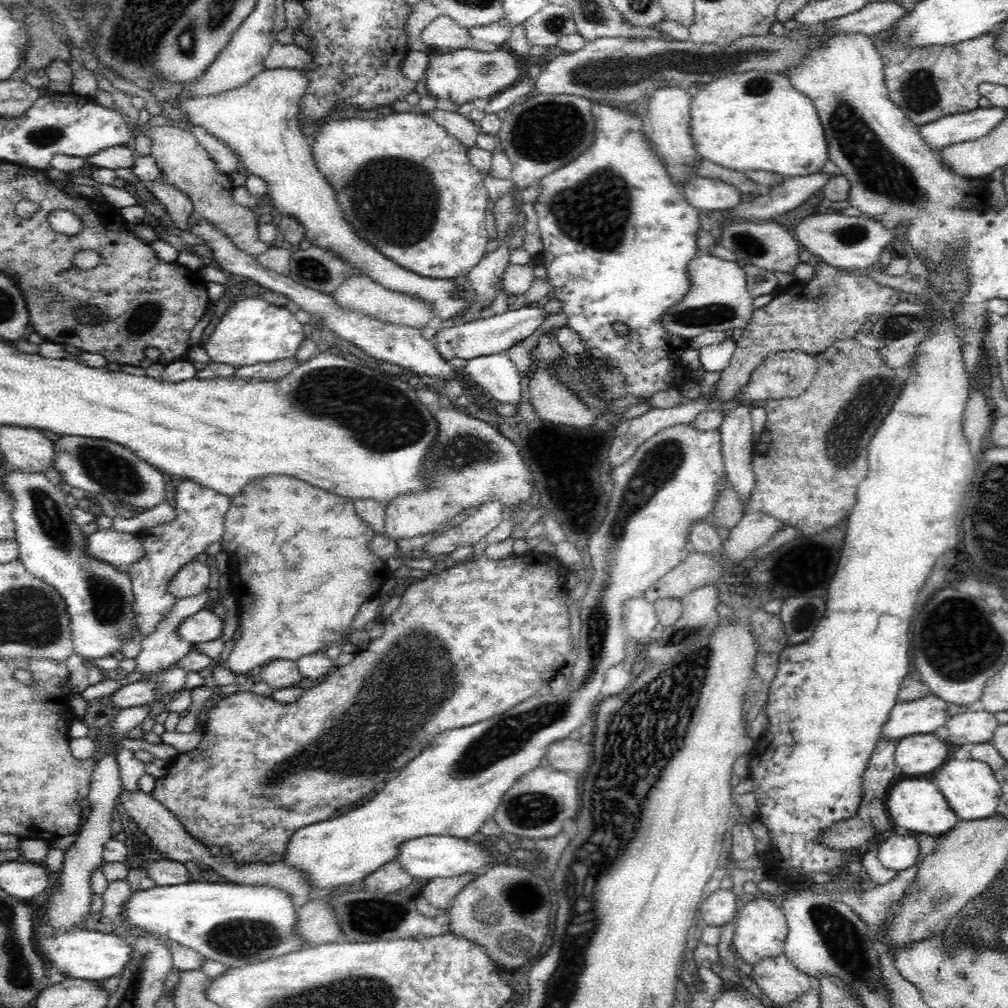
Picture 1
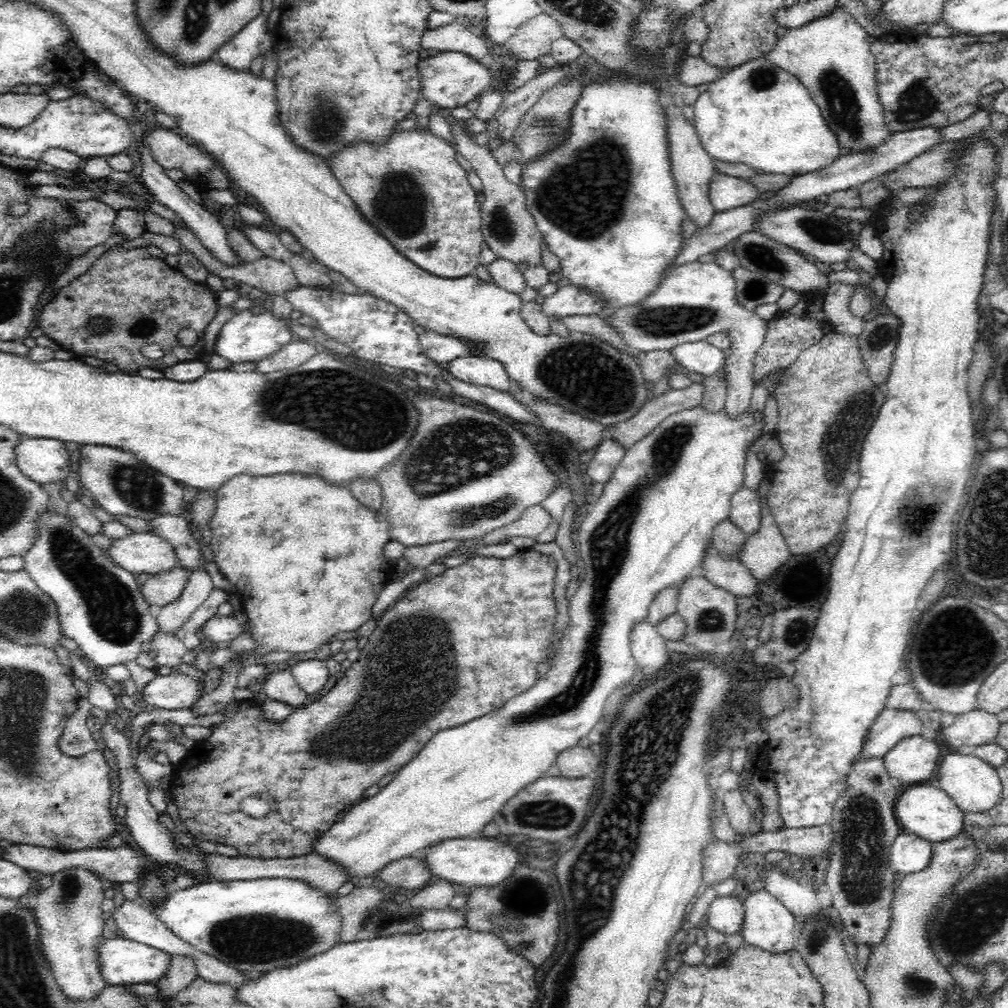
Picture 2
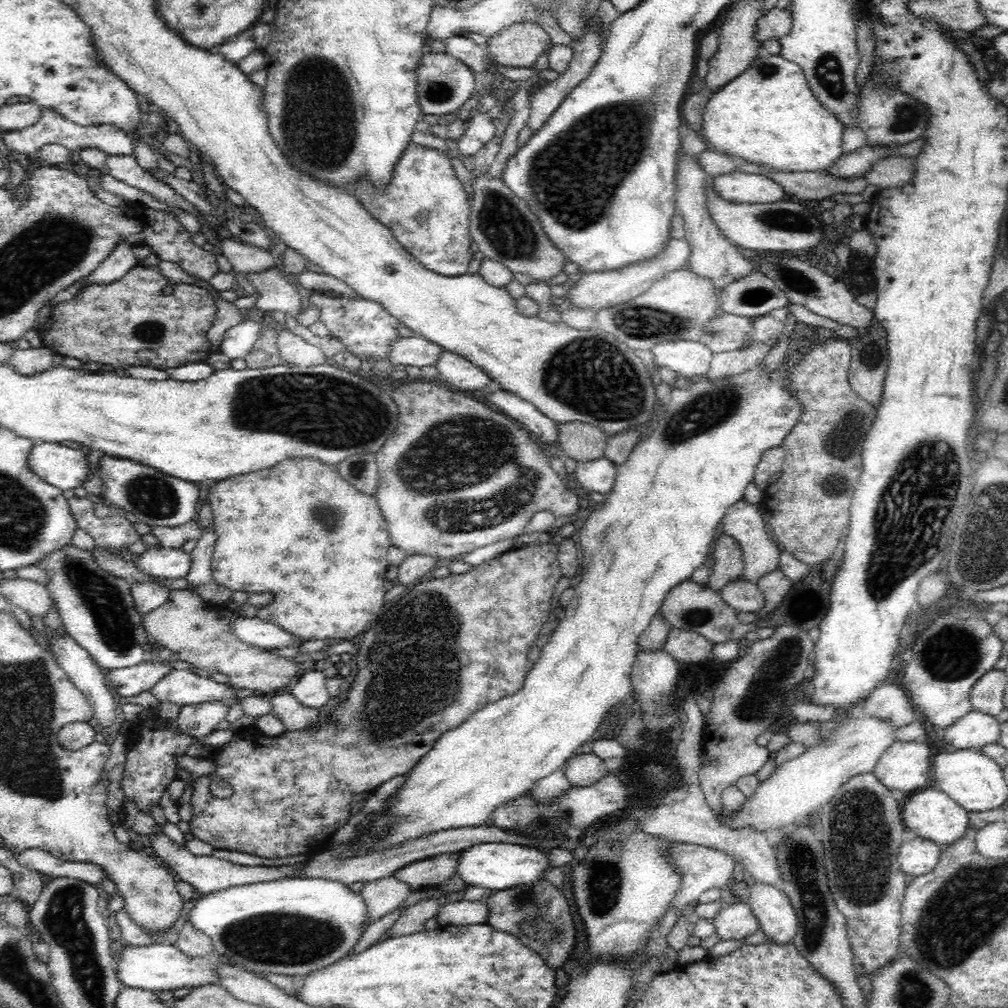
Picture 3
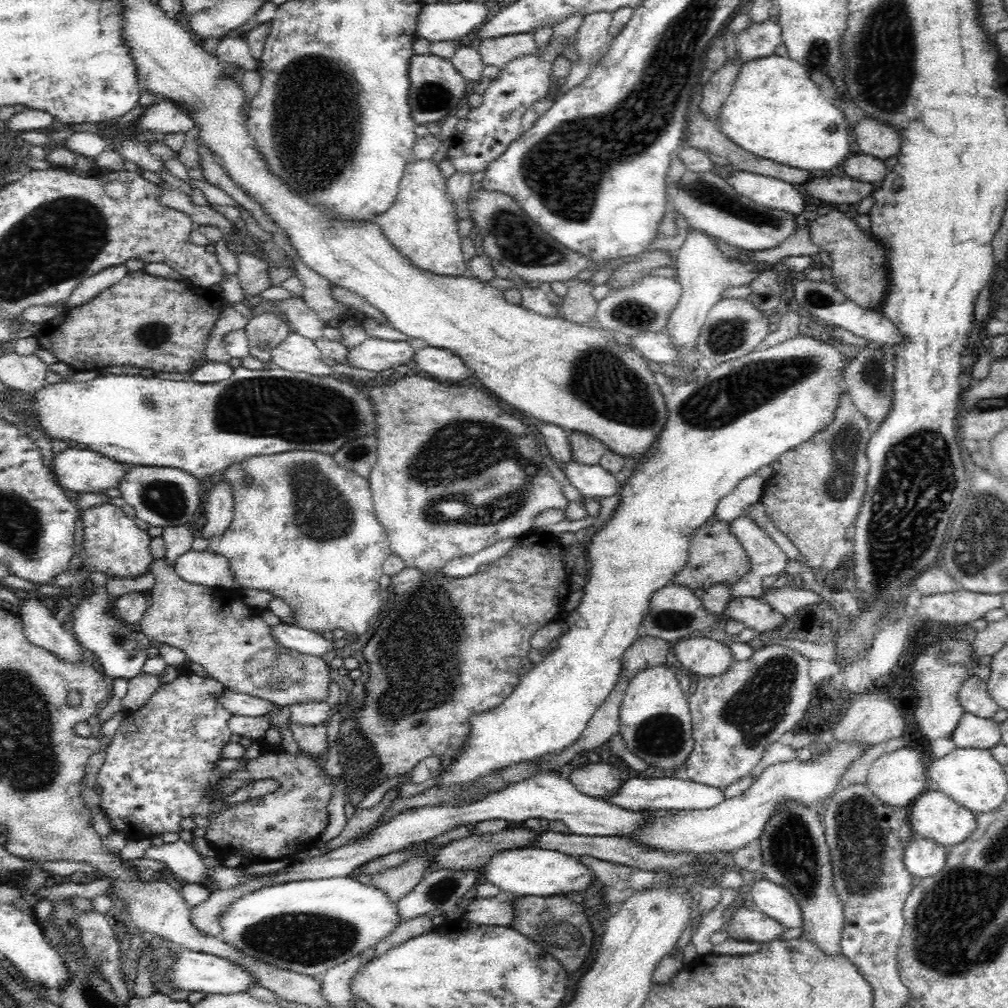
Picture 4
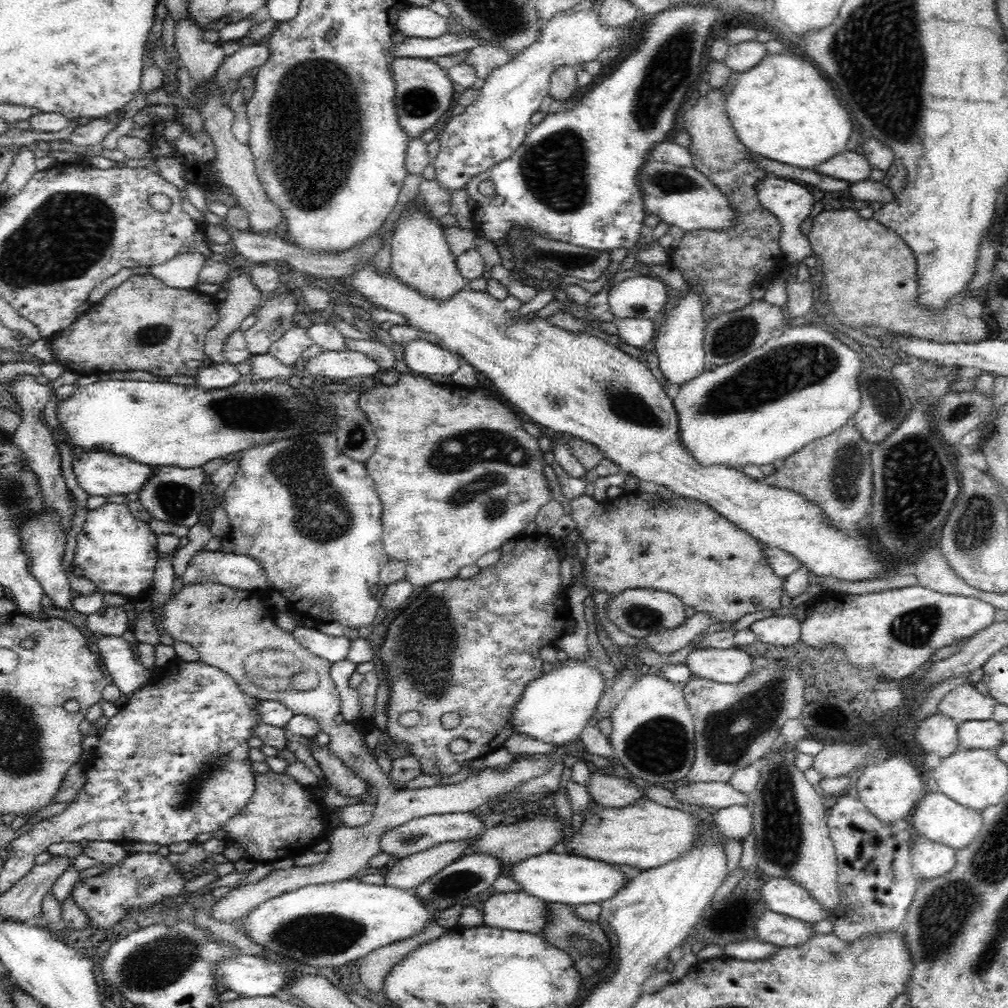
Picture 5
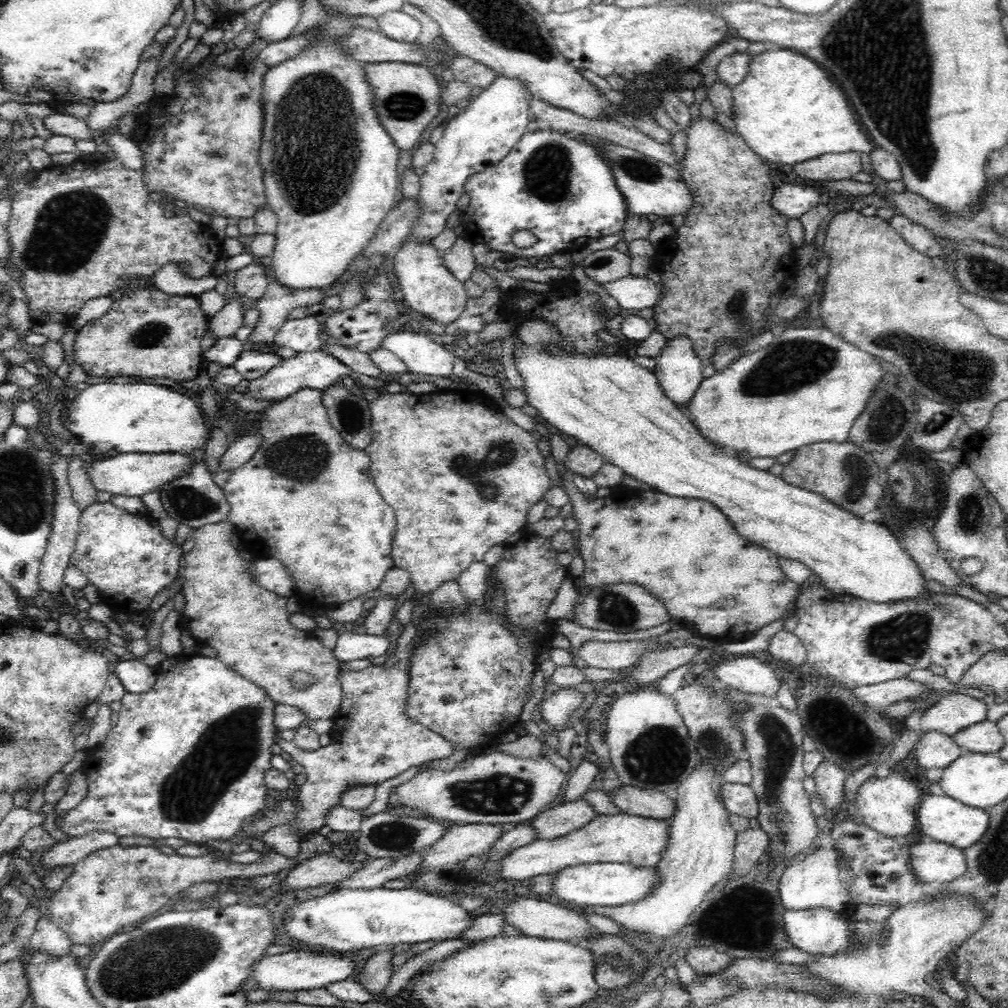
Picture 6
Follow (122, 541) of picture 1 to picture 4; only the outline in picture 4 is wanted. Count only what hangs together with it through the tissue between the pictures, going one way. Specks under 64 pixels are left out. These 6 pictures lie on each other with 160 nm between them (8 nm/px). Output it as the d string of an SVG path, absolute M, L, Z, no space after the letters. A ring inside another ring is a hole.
M190 549L174 560L172 569L182 580L190 584L236 589L236 581L226 564L228 561L222 555L208 552L207 549L202 551Z

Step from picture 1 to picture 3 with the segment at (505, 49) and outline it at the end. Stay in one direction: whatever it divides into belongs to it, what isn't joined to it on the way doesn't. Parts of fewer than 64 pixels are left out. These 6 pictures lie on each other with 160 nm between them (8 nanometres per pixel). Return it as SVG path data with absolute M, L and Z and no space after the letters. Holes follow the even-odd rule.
M427 53L417 68L417 97L423 114L448 114L458 109L474 94L476 77L473 70L448 53Z

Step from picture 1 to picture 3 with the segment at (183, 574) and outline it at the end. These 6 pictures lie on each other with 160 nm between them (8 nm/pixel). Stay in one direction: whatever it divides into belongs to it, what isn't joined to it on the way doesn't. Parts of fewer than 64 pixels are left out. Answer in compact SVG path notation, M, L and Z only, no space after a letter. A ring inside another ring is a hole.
M158 579L131 583L131 593L134 597L136 610L142 615L162 606L168 600L171 590Z

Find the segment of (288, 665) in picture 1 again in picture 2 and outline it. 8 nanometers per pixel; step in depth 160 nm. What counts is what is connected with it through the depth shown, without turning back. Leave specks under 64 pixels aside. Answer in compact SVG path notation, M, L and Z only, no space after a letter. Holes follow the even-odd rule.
M290 668L273 671L264 676L261 690L270 700L281 700L294 708L308 704L310 696L298 686Z

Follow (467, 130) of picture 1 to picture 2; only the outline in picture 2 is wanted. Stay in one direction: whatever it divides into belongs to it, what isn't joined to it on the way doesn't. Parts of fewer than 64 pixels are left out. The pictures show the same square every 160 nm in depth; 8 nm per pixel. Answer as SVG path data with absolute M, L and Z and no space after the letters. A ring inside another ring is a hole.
M448 119L448 124L458 154L464 156L472 164L472 172L482 180L484 186L483 194L486 201L481 204L483 222L481 229L486 244L498 258L508 260L516 265L524 262L529 266L540 265L542 263L540 251L545 244L543 243L542 234L534 223L534 217L527 209L523 189L506 179L503 166L498 164L488 148L480 146L467 133L464 122L454 123Z

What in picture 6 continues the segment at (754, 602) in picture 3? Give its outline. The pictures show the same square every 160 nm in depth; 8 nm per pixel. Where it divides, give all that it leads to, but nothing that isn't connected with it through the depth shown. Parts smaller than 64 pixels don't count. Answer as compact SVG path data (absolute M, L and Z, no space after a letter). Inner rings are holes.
M785 628L770 636L767 650L773 660L782 660L788 664L804 664L806 660L806 649L802 641Z

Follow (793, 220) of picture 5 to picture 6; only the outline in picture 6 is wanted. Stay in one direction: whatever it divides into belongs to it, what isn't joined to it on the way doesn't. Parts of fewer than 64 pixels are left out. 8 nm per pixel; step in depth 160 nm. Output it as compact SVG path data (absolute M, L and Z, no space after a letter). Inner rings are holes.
M782 182L772 192L770 205L786 220L799 219L808 210L818 205L819 194L814 187Z

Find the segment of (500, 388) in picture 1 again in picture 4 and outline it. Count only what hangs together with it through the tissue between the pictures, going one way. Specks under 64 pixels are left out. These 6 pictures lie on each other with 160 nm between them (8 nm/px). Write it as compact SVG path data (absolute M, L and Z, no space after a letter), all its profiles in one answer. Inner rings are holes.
M427 346L418 349L413 360L420 370L428 372L434 380L461 382L469 378L469 369L451 350Z

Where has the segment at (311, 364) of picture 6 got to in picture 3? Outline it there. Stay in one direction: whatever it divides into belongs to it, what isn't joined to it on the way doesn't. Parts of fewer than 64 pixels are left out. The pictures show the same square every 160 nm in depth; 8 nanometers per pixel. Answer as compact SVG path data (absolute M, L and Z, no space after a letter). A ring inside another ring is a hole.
M422 335L402 337L391 344L387 356L390 362L401 365L406 370L420 370L422 366L434 366L444 351L439 344L434 344Z

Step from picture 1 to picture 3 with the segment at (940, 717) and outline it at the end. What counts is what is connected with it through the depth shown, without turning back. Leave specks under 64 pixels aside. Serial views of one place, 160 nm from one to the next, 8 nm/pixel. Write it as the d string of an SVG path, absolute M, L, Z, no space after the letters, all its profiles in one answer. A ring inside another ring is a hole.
M863 714L853 716L820 746L810 748L798 758L777 766L772 776L758 786L754 796L747 798L739 813L726 812L723 820L732 830L749 824L760 832L798 823L800 818L819 810L832 799L848 780L864 772L873 772L884 752L896 742L897 730L896 725L892 725L888 719Z

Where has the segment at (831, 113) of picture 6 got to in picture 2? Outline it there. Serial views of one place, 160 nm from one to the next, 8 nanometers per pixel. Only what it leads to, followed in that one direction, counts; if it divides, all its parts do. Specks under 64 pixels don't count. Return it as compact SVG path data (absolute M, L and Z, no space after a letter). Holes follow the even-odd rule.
M766 58L749 60L733 67L708 88L694 102L693 125L704 150L713 160L730 164L745 164L766 174L793 177L820 170L834 162L840 147L836 135L826 125L824 117L807 88L796 76L776 66Z

